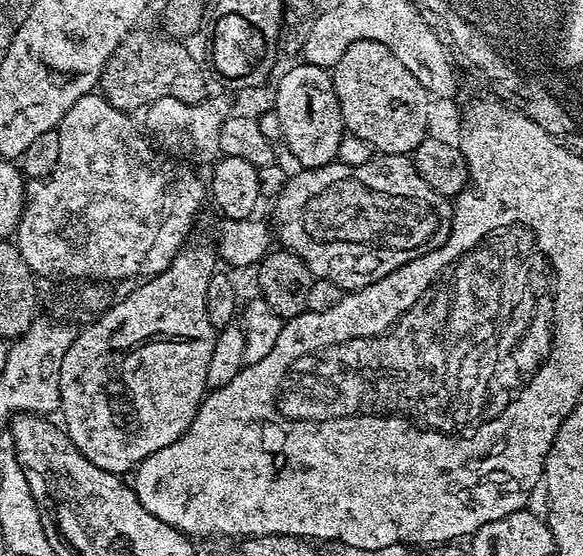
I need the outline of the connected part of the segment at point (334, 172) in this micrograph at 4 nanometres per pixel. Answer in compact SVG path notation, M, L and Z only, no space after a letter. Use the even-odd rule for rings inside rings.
M336 160L330 166L300 169L298 171L300 174L292 173L288 177L285 188L273 202L273 206L275 206L273 230L277 235L278 245L282 249L292 250L294 254L301 256L301 260L305 260L305 264L316 278L327 278L333 284L340 286L344 292L364 290L367 286L372 286L377 280L397 272L397 268L416 261L409 252L401 254L401 250L397 246L383 246L383 244L375 244L375 242L367 242L367 246L361 246L361 248L351 246L351 244L331 244L331 246L299 244L299 224L297 224L297 220L299 220L301 200L307 200L313 192L319 192L323 186L327 186L327 184L335 182L337 178L343 178L345 174L349 174L349 167L351 167L349 164Z

